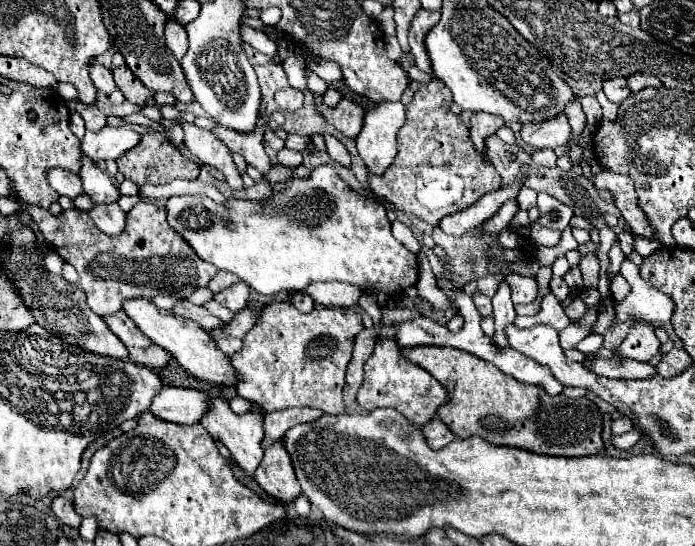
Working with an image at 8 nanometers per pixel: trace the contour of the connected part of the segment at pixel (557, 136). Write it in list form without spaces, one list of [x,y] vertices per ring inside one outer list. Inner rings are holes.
[[[558,115],[544,123],[528,123],[522,125],[520,137],[536,149],[556,149],[558,145],[566,145],[570,137],[570,123],[566,115]]]

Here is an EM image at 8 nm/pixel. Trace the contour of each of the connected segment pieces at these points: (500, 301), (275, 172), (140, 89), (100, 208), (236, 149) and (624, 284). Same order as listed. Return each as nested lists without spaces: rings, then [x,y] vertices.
[[[502,283],[496,291],[496,295],[492,297],[492,305],[494,305],[494,335],[492,335],[492,341],[494,345],[500,345],[500,349],[506,349],[510,347],[508,345],[508,339],[504,337],[504,329],[514,321],[516,317],[516,311],[514,311],[514,303],[510,299],[510,287],[506,283]]]
[[[278,165],[276,169],[272,169],[272,171],[266,175],[266,178],[270,187],[273,187],[276,183],[280,183],[280,181],[288,181],[290,175],[292,175],[292,169],[290,169],[290,167]]]
[[[126,65],[114,69],[112,73],[114,73],[116,87],[124,93],[124,97],[128,101],[136,101],[140,107],[146,107],[146,99],[154,97],[154,91],[150,91],[146,85],[142,85]]]
[[[96,205],[90,211],[90,217],[94,223],[106,233],[106,235],[120,235],[126,225],[126,213],[116,205]]]
[[[262,101],[258,115],[258,125],[256,125],[256,131],[254,133],[236,133],[230,129],[224,127],[216,127],[212,129],[224,143],[226,147],[232,151],[232,153],[240,153],[248,165],[256,167],[262,175],[266,175],[272,167],[276,167],[270,157],[266,155],[264,151],[264,145],[262,145],[262,119],[260,114],[265,112],[266,103]]]
[[[616,275],[616,277],[612,279],[610,293],[612,293],[612,297],[614,297],[616,301],[622,301],[622,299],[630,293],[630,285],[628,285],[628,281],[626,281],[622,275]]]

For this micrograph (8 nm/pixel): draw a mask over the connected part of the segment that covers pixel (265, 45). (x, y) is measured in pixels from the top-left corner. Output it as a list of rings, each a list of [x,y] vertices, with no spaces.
[[[240,25],[240,37],[242,37],[242,41],[250,43],[254,49],[258,49],[260,53],[264,53],[268,57],[274,57],[278,53],[278,45],[260,29],[252,29],[248,25]]]

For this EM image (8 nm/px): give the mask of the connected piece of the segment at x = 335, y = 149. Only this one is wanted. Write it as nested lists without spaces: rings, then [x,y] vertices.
[[[324,135],[326,145],[328,145],[328,155],[332,157],[332,161],[336,161],[342,167],[350,167],[350,155],[346,151],[346,147],[332,135]]]

